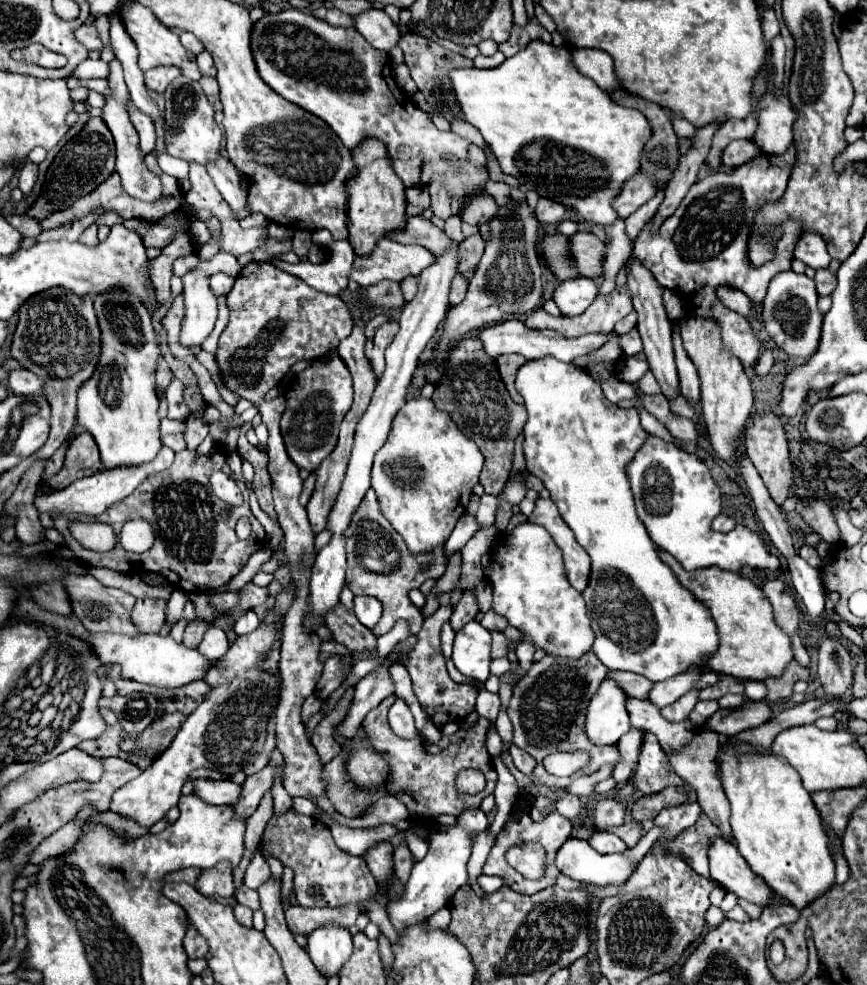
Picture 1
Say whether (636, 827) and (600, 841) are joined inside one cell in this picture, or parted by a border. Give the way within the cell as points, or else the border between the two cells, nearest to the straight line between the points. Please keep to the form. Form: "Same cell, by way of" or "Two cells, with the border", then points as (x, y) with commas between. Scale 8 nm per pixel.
Two cells, with the border (607, 830), (608, 832), (613, 832), (614, 834), (616, 834), (616, 836), (619, 836), (625, 842), (625, 845), (628, 845), (629, 847)

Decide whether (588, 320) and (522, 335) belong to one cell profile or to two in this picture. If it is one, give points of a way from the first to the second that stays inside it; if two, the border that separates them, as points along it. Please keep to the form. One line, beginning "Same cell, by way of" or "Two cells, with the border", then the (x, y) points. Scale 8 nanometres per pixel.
Two cells, with the border (523, 318), (524, 324), (528, 328), (555, 330), (557, 333), (568, 338), (579, 338), (586, 334), (612, 335)

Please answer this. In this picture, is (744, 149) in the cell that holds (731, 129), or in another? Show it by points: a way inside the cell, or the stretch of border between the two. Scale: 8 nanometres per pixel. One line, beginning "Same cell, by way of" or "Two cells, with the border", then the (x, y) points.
Two cells, with the border (722, 168), (720, 160), (721, 151), (724, 150), (724, 148), (728, 146), (730, 142), (732, 142), (732, 140), (753, 140)

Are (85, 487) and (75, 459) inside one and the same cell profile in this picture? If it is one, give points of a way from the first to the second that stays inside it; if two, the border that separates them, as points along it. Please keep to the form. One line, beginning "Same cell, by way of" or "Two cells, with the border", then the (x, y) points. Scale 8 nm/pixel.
Two cells, with the border (40, 484), (48, 490), (61, 490), (80, 478), (93, 476), (96, 472), (101, 472), (105, 469)

